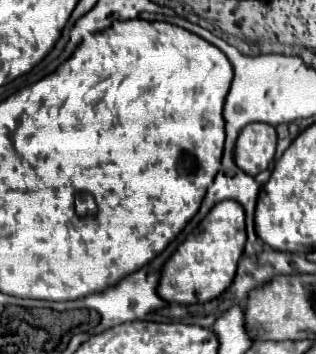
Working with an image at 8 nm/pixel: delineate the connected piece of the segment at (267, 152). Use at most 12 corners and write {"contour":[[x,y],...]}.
{"contour":[[244,126],[234,162],[248,176],[264,172],[276,152],[274,126]]}

